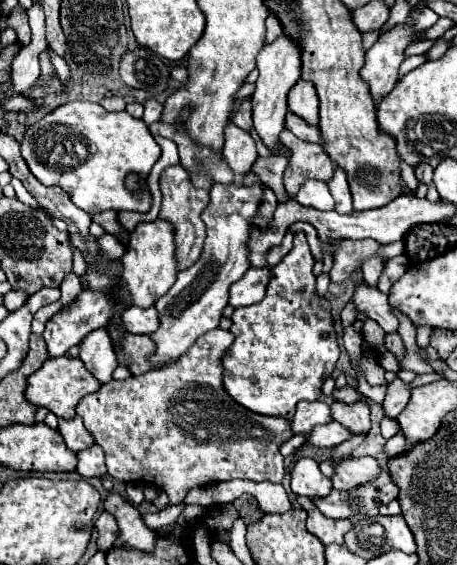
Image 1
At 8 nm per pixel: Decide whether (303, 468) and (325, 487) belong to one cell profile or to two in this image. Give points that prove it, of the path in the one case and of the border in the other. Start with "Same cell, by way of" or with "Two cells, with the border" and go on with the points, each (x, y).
Same cell, by way of (324, 487)

